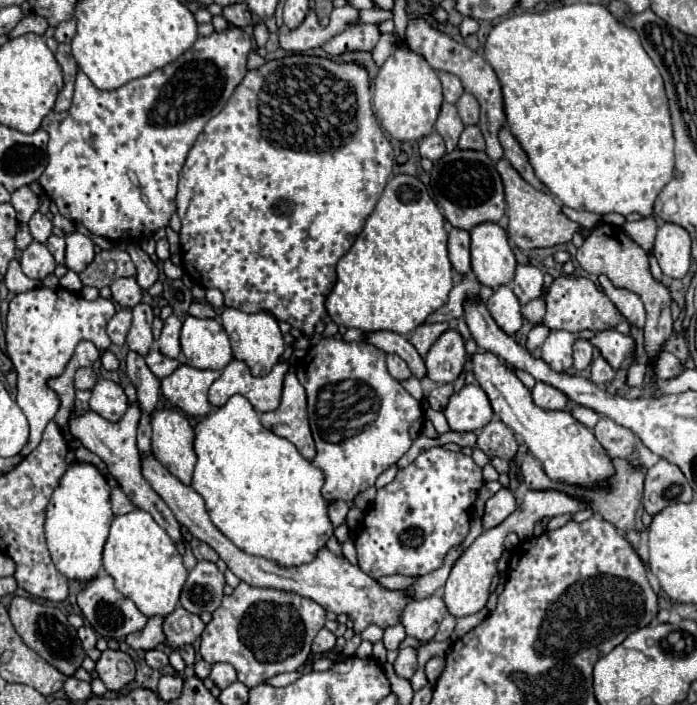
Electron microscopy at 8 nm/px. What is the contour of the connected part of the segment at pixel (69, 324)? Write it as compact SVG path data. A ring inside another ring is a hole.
M34 288L30 292L16 294L10 300L8 328L6 328L6 352L18 374L18 406L26 414L30 424L30 438L22 448L22 456L28 456L40 442L46 424L60 408L60 400L48 390L48 378L60 376L68 364L74 348L82 340L90 340L98 350L108 350L110 338L106 334L108 320L116 314L112 300L98 298L86 300L64 288Z

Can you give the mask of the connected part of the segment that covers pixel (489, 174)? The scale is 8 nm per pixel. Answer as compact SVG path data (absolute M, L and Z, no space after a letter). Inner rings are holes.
M452 150L434 162L430 172L430 186L436 204L444 210L446 220L462 230L472 230L482 222L498 222L504 216L504 190L496 164L486 156L486 152L476 150Z

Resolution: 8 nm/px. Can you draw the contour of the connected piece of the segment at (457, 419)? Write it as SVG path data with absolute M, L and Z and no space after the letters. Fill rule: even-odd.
M466 384L450 398L444 416L452 430L474 432L492 420L492 408L486 392L478 384Z

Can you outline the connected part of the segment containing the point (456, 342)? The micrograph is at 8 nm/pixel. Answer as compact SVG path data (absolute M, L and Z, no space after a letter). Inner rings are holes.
M446 330L430 348L426 356L428 378L442 384L454 382L466 362L464 340L456 330Z

